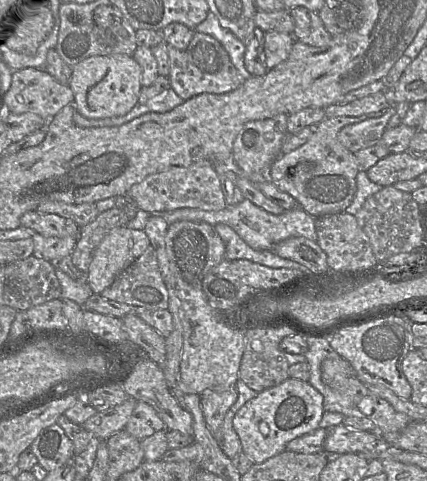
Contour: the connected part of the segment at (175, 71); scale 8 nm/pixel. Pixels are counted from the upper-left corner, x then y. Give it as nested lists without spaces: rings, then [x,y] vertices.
[[[195,32],[185,50],[168,46],[171,88],[184,101],[203,93],[223,94],[237,89],[244,79],[222,44],[209,34]]]

